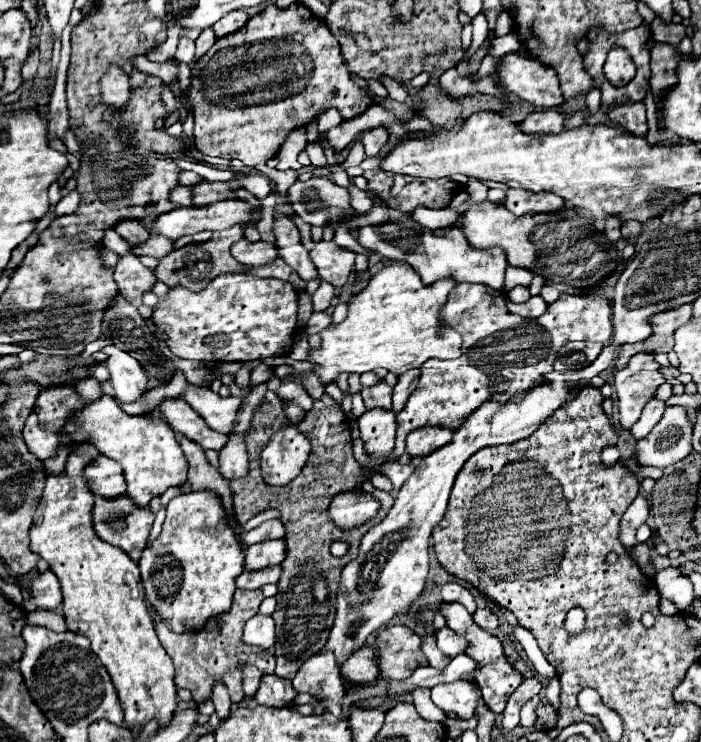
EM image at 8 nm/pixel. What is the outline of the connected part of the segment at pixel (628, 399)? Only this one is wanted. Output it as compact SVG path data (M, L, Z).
M637 352L631 356L629 366L617 370L613 376L613 386L617 392L619 422L623 428L631 428L647 404L655 396L655 390L665 382L653 352Z

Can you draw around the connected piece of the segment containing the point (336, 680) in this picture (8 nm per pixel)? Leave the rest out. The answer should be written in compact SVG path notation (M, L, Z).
M315 654L309 658L293 678L293 688L315 696L317 702L341 704L345 688L341 682L341 670L333 662L333 654Z

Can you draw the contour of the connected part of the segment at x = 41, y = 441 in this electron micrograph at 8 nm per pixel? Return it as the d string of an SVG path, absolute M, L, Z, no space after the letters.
M29 414L27 424L23 428L23 440L31 454L35 454L41 462L53 458L57 454L57 434L55 432L43 432L37 426L37 418Z

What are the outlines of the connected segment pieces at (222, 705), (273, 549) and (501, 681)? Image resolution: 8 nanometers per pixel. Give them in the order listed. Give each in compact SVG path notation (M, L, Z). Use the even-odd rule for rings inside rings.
M215 682L213 684L213 694L211 700L215 704L215 712L219 718L227 718L229 716L229 708L231 708L231 700L227 694L227 686L223 682Z
M269 540L261 544L253 544L245 550L245 568L247 570L263 570L267 566L277 566L285 558L285 542Z
M443 602L437 612L447 620L447 626L461 634L467 642L469 642L469 654L475 662L477 662L477 674L473 674L473 680L477 682L477 686L481 688L481 694L483 694L483 702L487 704L487 708L493 712L493 714L501 714L505 710L505 704L507 704L507 698L511 696L511 692L523 682L523 676L519 670L515 670L505 654L503 654L503 646L501 646L501 640L495 636L495 634L489 634L485 630L481 630L471 614L465 610L465 606L459 606L457 602Z

